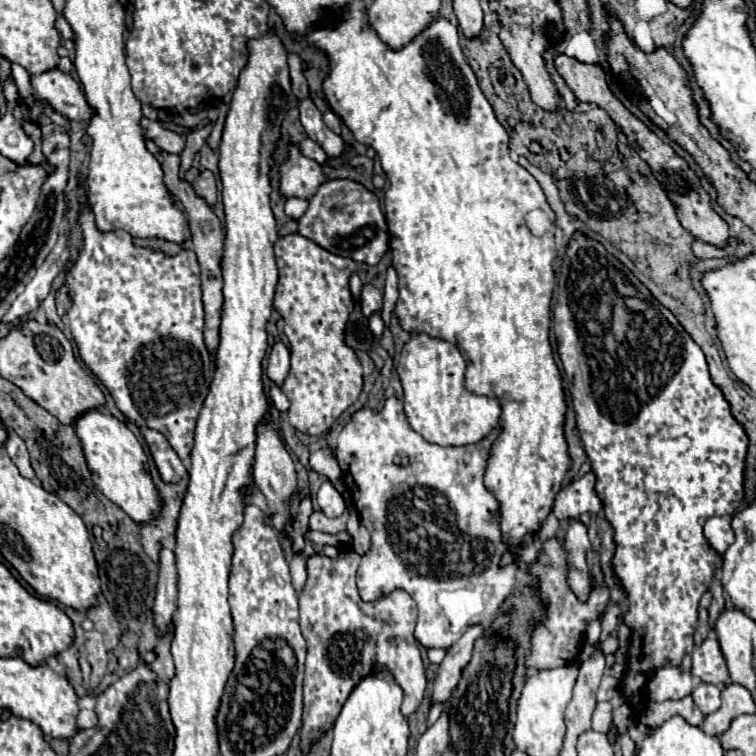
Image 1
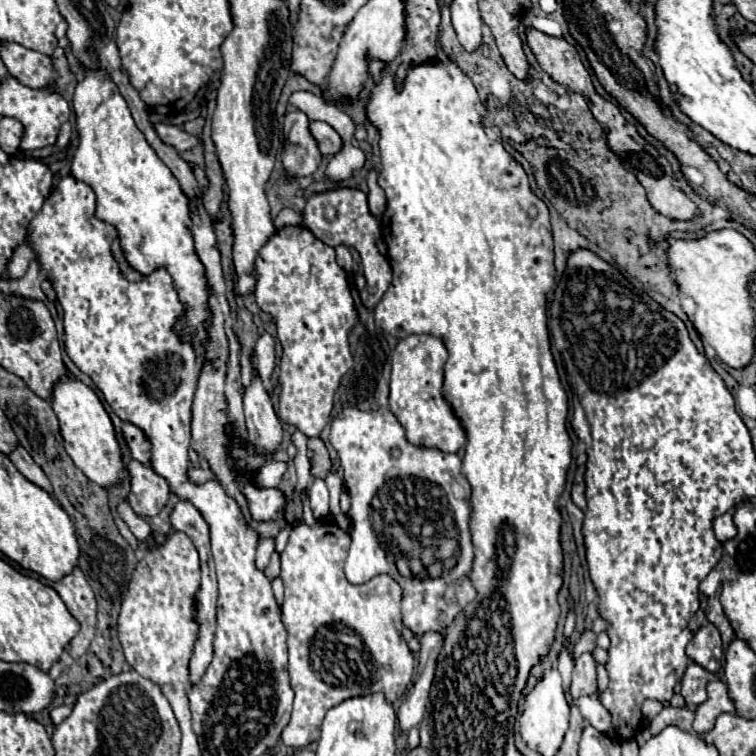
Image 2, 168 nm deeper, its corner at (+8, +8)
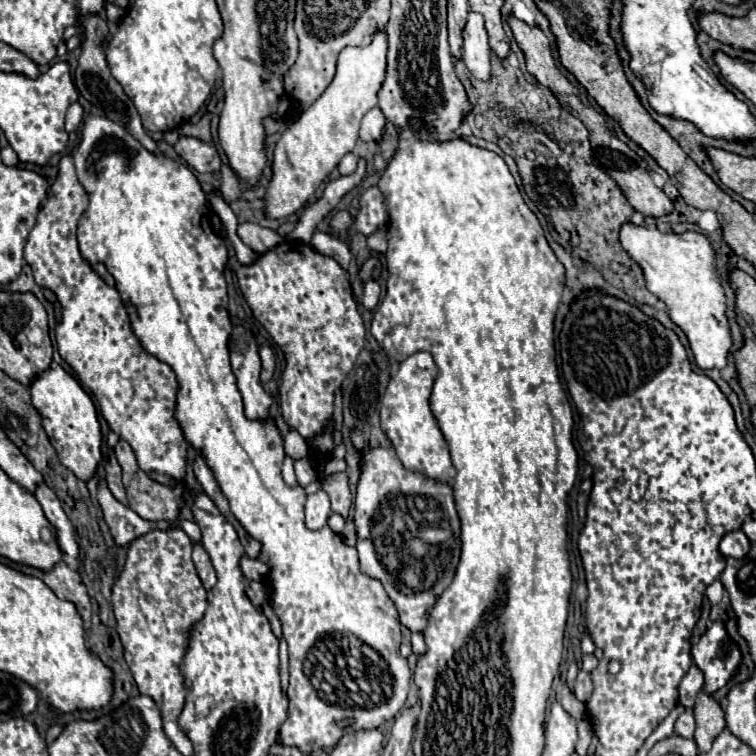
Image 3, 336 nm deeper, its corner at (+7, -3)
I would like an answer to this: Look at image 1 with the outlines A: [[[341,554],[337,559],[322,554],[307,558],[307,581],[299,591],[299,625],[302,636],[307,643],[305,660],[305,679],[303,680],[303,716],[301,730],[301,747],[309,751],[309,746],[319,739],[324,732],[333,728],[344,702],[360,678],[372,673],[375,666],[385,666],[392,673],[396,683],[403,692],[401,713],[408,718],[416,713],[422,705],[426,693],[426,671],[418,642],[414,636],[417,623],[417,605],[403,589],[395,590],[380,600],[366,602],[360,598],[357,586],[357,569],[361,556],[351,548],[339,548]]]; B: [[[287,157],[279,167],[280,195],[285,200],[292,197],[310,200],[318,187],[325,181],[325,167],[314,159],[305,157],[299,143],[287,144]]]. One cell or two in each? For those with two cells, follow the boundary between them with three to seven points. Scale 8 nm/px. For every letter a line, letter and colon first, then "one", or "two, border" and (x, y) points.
A: one
B: one

